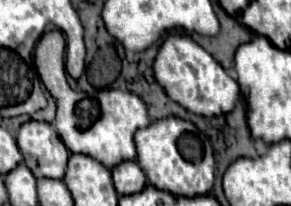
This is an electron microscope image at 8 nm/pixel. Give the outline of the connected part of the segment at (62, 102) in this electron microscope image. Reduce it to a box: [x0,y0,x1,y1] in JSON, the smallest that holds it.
[34,31,150,169]

